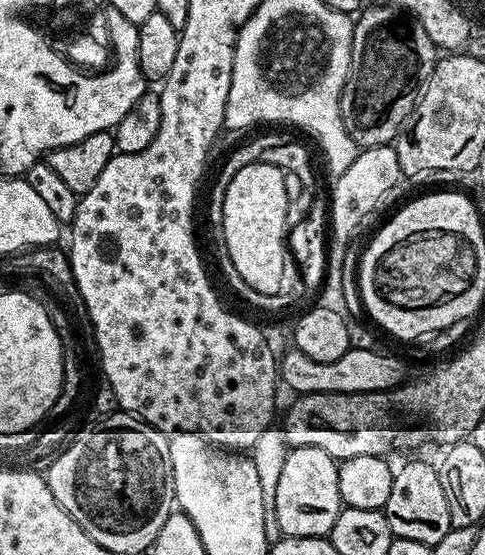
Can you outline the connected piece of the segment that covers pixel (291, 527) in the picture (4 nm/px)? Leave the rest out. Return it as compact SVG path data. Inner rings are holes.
M292 447L283 460L283 472L275 488L275 516L282 535L291 538L324 538L335 524L343 503L339 496L338 459L323 448Z

